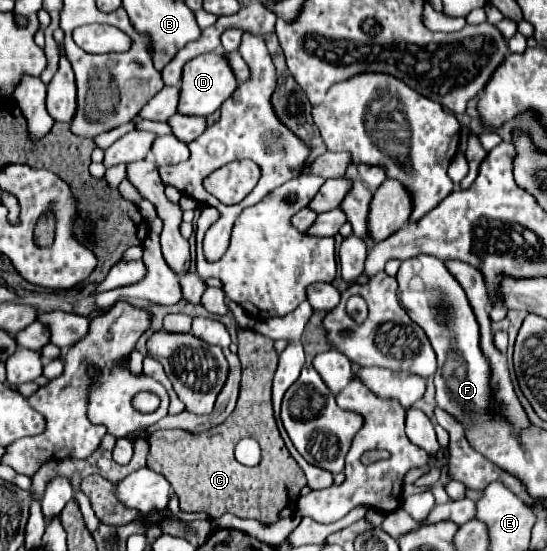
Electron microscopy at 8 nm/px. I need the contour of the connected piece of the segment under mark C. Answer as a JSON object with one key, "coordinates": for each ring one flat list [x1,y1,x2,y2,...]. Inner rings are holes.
{"coordinates":[[238,329,238,341,242,387,234,413,222,425,202,433,190,433,184,429,154,431,152,443,158,445,158,455,172,455,176,465,192,463,192,475,188,471,176,473,176,495,182,512,206,512,214,519,232,513,242,519,252,517,264,525,272,525,294,513,296,497,306,485,306,477,300,465,290,457,272,413,272,377,278,367,278,355,272,347,274,341,250,329],[244,437,252,437,260,443,262,461,258,467,238,465,234,459,234,447]]}

